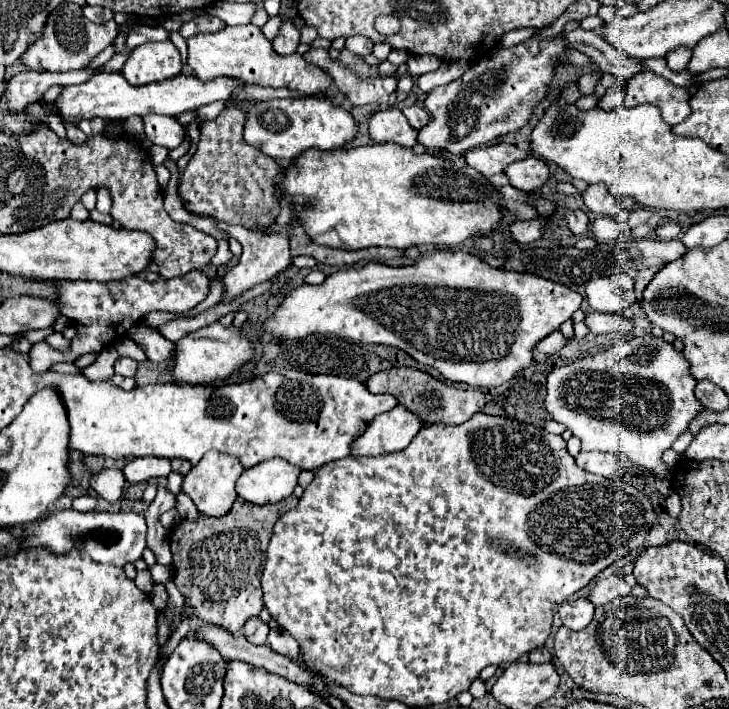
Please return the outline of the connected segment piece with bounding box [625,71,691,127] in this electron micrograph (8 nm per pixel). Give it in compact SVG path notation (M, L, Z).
M643 71L637 73L635 79L627 81L625 107L635 107L643 103L655 105L661 109L663 119L673 127L691 115L689 97L689 89L677 87L653 71Z

